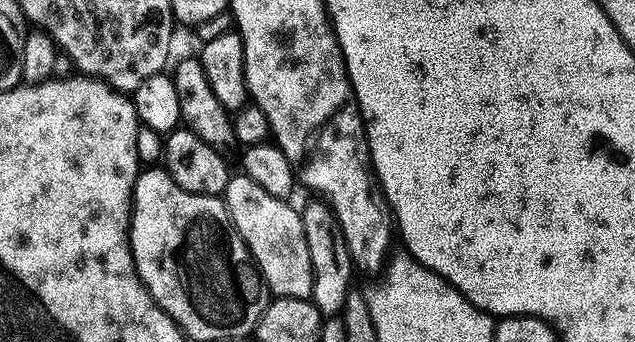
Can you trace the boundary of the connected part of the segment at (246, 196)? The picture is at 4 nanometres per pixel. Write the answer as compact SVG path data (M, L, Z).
M242 173L232 174L227 182L225 202L227 212L231 215L231 224L251 250L251 258L259 268L268 292L272 296L285 299L310 299L313 289L313 265L300 212L296 209L294 211L288 200L265 193L261 185L257 185Z

